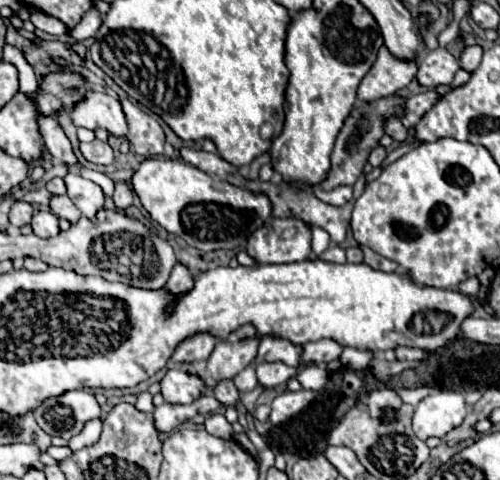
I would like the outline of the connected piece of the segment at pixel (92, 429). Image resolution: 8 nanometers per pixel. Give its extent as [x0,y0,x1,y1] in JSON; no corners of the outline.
[69,419,101,451]

